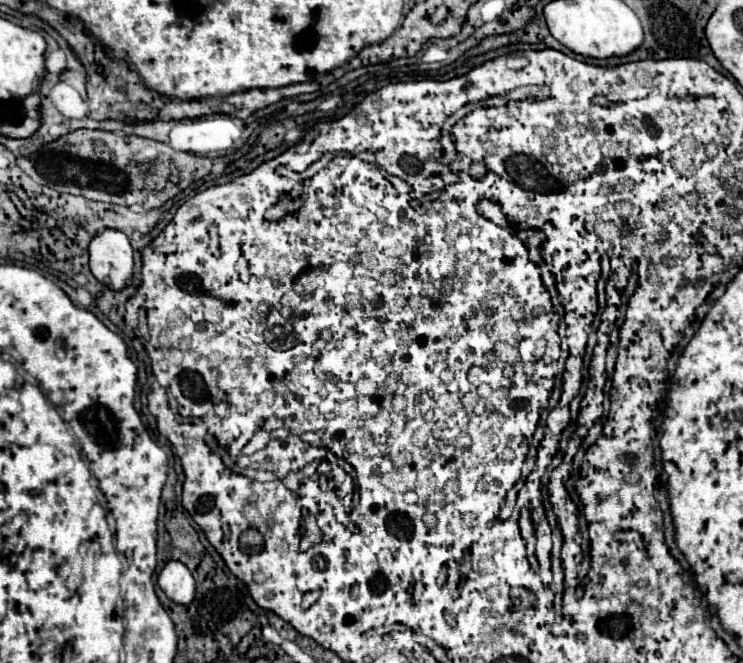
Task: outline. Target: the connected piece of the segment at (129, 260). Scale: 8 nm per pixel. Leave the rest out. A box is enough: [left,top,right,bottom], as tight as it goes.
[90,230,134,290]

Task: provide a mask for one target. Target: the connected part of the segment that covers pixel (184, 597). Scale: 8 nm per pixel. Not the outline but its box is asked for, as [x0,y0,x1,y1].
[158,560,196,604]

